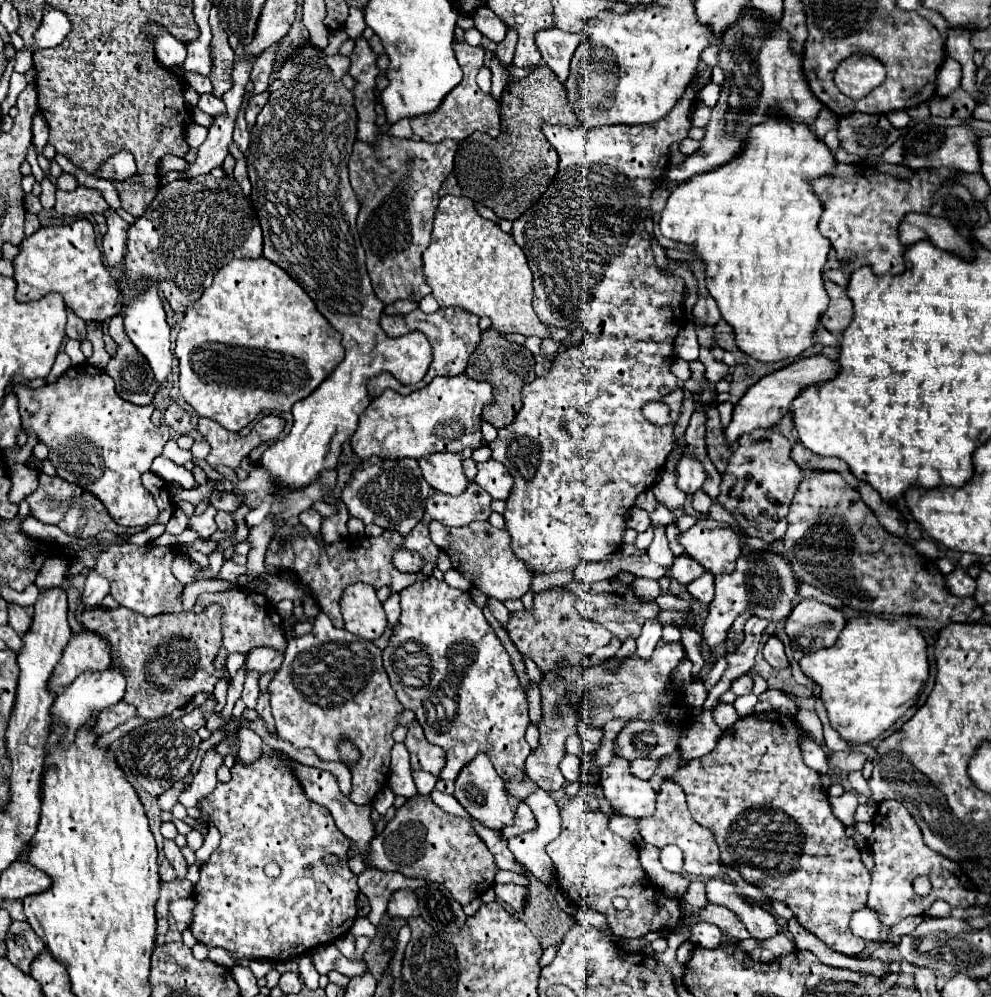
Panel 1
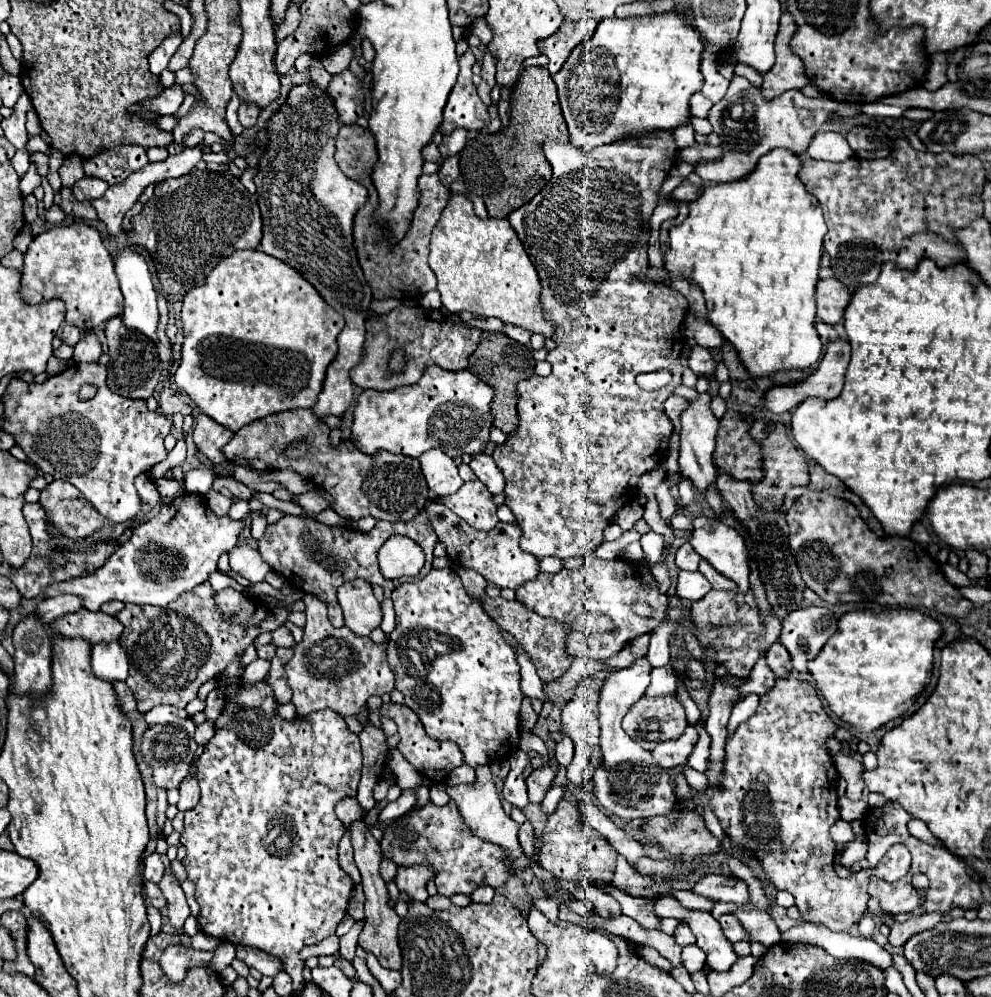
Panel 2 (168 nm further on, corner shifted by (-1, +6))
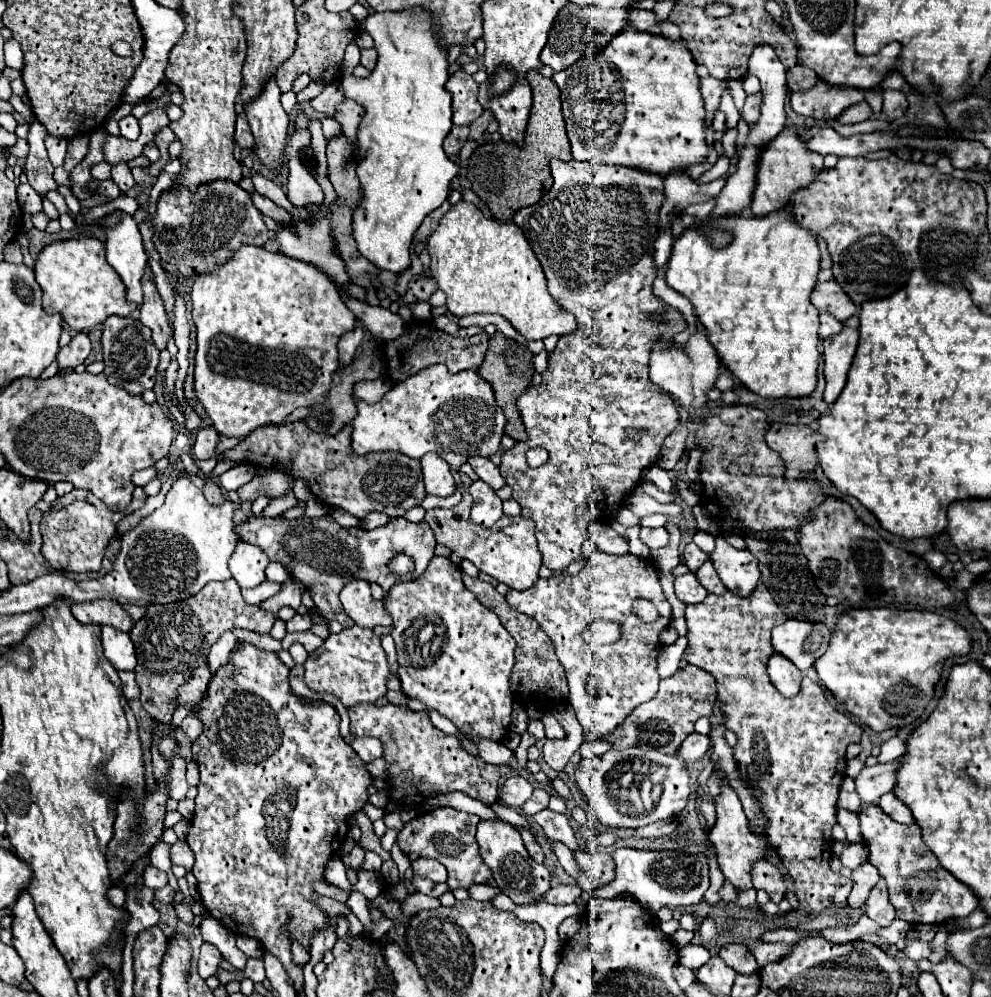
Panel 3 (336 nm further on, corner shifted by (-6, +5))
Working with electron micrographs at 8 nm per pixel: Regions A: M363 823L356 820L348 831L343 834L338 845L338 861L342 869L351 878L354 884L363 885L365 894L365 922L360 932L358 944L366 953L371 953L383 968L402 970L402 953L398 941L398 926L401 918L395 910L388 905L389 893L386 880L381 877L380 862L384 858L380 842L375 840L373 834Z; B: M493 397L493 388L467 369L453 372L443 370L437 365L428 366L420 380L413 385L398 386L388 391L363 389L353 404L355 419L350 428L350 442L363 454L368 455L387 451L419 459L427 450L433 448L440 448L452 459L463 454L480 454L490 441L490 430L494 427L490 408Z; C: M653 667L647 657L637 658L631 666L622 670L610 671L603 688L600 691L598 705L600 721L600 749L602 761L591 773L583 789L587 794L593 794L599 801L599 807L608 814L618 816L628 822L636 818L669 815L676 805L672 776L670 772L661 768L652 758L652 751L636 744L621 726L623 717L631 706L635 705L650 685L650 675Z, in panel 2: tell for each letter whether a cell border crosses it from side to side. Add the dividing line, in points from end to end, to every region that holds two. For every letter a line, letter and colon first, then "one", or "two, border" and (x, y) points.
A: two, border (348, 830), (353, 860), (360, 874), (361, 882)
B: one
C: one

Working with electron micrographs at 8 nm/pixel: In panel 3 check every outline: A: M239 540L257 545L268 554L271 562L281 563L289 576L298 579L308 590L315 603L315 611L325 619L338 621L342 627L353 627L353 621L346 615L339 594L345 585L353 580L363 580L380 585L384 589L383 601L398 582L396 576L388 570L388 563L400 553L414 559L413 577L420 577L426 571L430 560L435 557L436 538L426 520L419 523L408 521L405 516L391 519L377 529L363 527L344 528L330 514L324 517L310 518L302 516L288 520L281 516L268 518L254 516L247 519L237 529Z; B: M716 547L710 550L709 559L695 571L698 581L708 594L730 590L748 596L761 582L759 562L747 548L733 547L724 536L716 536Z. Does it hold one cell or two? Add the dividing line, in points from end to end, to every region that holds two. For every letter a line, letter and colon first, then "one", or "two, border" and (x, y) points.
A: one
B: two, border (709, 557), (719, 579), (729, 589)

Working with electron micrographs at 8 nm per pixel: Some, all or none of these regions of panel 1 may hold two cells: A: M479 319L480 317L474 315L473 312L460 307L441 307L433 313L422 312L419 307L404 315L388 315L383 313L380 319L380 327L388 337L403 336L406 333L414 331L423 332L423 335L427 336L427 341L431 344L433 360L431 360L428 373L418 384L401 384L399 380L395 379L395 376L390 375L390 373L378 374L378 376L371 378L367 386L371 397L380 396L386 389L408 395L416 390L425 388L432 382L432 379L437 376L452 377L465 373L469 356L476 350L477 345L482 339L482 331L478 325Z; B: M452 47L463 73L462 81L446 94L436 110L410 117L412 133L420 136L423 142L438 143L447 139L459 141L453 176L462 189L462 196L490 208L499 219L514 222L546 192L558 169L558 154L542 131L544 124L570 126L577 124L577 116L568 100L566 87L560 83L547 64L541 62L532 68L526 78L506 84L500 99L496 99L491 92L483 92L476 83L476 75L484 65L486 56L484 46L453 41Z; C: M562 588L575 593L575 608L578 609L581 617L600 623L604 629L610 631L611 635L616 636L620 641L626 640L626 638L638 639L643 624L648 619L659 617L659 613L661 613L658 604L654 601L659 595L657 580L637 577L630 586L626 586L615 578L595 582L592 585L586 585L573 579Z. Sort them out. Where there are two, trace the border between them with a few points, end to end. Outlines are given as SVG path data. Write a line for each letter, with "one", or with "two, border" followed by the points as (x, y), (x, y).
A: one
B: two, border (499, 99), (499, 133), (493, 136), (477, 130), (459, 141)
C: two, border (630, 586), (634, 593), (643, 601), (653, 601)

